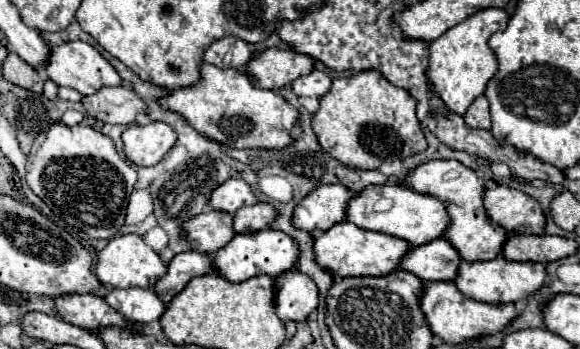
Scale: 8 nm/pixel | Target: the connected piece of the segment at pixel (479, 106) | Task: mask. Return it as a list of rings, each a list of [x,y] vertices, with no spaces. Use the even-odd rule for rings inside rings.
[[[477,96],[469,110],[463,114],[463,120],[467,128],[491,128],[491,114],[489,114],[489,102],[485,96]]]

